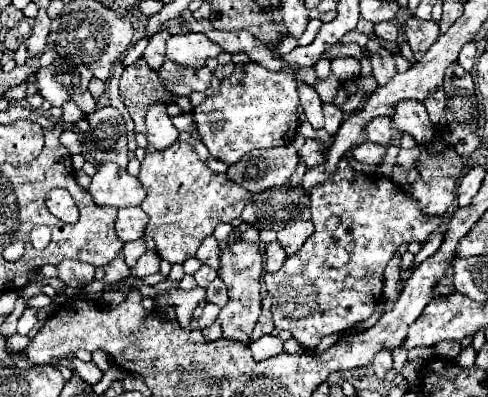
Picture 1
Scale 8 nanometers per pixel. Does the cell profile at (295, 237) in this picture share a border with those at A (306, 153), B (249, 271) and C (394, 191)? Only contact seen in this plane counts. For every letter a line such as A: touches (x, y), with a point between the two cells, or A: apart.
A: apart
B: apart
C: touches (305, 239)

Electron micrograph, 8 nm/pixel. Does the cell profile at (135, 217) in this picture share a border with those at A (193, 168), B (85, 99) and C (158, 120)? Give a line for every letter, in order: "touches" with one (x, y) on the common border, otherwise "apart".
A: touches (147, 216)
B: apart
C: apart

